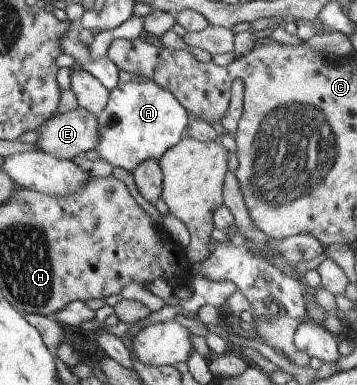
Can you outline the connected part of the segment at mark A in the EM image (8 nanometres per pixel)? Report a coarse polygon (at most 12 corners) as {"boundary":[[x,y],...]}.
{"boundary":[[118,82],[95,114],[95,151],[131,172],[184,135],[179,100]]}

